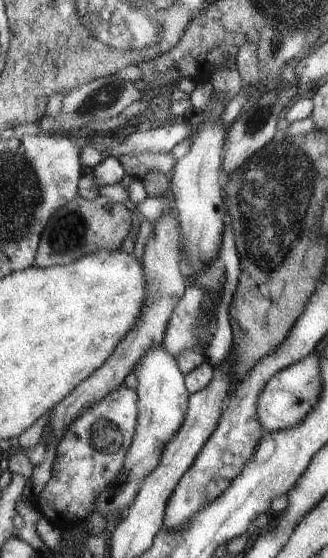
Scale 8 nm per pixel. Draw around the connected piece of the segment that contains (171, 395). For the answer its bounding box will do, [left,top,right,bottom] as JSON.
[93,346,191,520]

